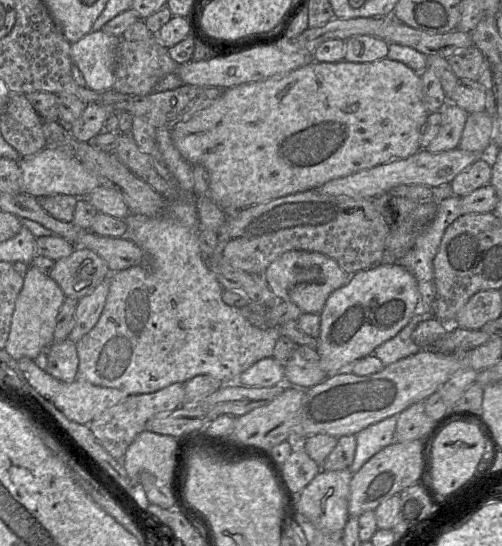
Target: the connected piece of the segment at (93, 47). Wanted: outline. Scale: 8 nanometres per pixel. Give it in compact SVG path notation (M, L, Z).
M102 30L90 32L70 46L72 64L81 71L88 88L96 92L113 89L115 79L116 53L121 37L111 36Z

